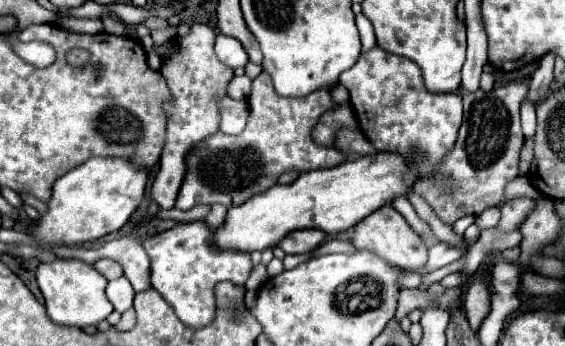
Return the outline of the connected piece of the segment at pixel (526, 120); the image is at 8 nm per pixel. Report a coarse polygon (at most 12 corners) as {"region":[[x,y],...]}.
{"region":[[528,98],[522,102],[520,118],[526,138],[534,136],[536,112]]}

